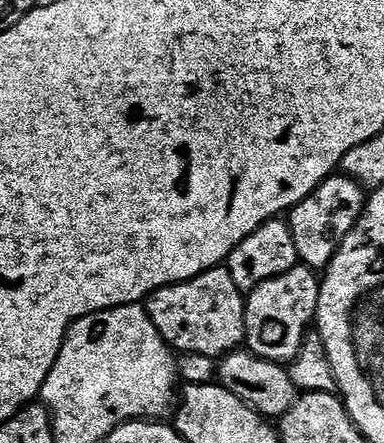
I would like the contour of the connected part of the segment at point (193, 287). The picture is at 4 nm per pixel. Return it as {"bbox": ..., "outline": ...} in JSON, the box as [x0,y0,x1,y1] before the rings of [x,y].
{"bbox":[143,266,246,361],"outline":[[[228,266],[212,267],[182,283],[172,283],[155,289],[143,306],[155,329],[165,338],[174,352],[190,355],[203,353],[214,361],[238,350],[245,341],[246,296],[231,281]]]}

